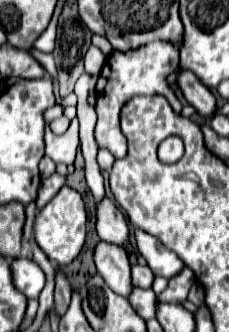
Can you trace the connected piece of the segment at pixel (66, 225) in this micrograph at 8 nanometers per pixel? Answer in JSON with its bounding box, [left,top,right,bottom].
[34,185,86,267]

